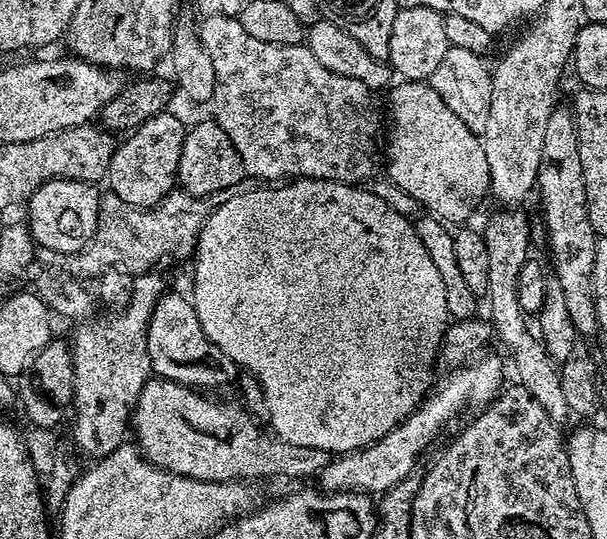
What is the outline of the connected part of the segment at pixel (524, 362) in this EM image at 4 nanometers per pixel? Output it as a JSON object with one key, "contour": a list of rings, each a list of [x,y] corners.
{"contour":[[[509,208],[502,211],[499,222],[491,222],[483,228],[486,248],[489,255],[489,288],[486,297],[489,300],[489,316],[496,339],[511,352],[511,358],[517,374],[516,381],[548,412],[550,419],[560,426],[566,425],[571,411],[561,386],[558,367],[547,352],[546,343],[534,333],[529,332],[527,315],[518,303],[517,281],[521,268],[529,260],[531,234],[529,222],[520,209]]]}

